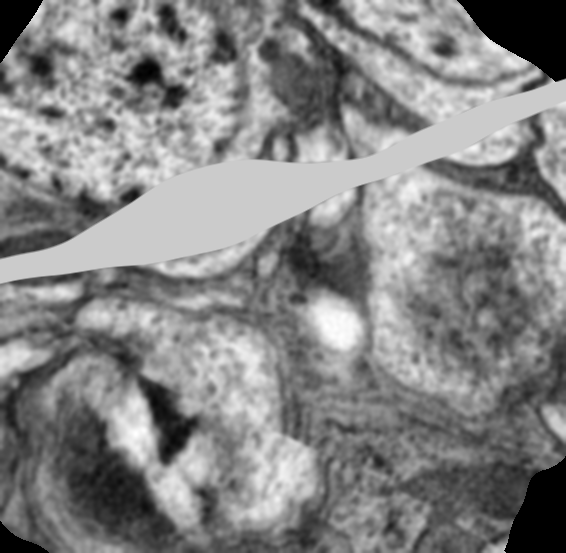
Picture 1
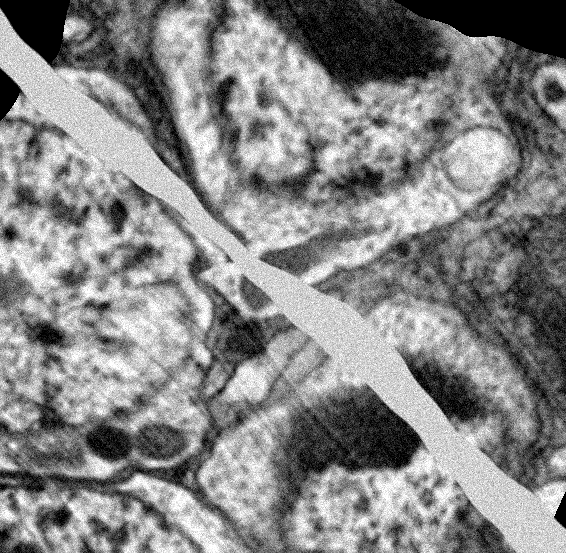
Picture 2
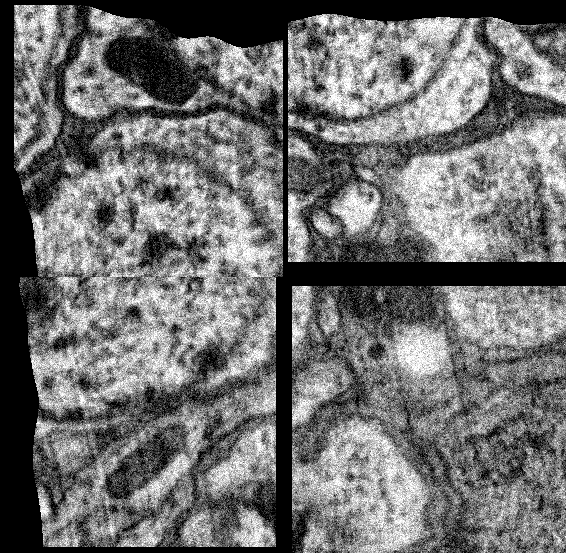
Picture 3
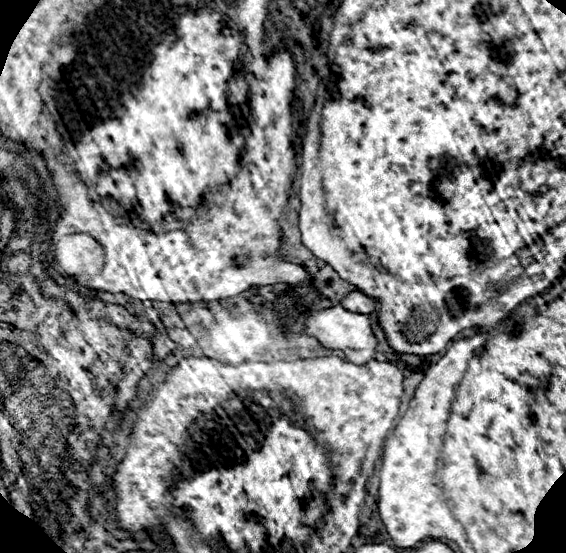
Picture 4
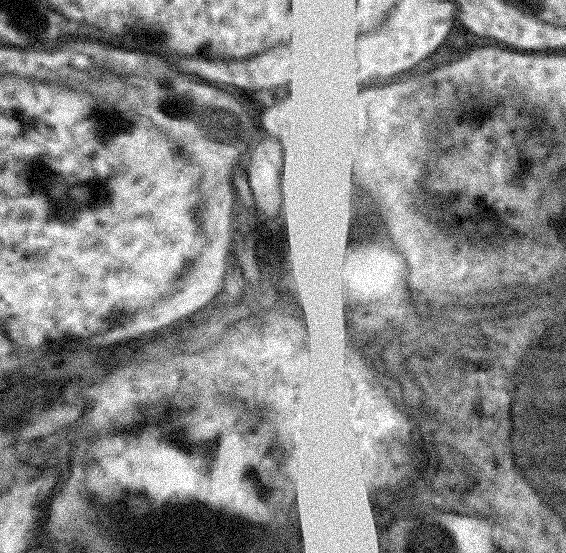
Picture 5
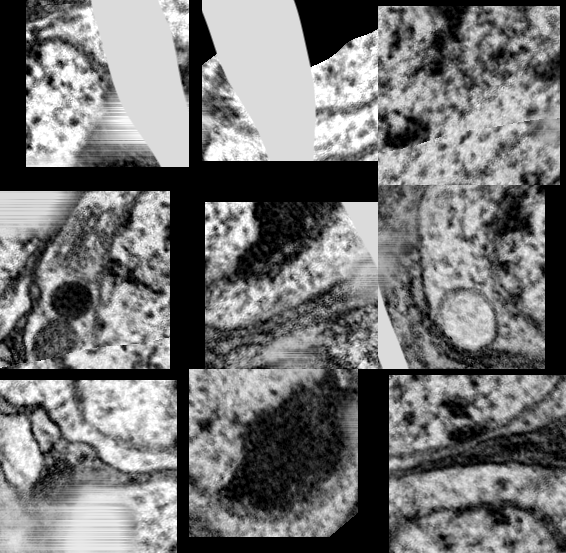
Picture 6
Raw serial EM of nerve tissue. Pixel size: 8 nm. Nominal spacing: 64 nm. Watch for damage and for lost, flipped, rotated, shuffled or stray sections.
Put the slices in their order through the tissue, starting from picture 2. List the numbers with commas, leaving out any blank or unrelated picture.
2, 6, 4, 5, 1, 3

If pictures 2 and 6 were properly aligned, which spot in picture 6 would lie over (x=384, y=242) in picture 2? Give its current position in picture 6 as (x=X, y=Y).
(x=425, y=235)

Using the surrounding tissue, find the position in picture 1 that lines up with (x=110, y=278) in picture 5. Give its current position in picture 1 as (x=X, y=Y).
(x=141, y=166)

